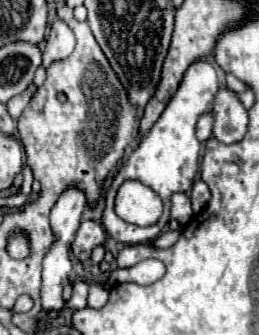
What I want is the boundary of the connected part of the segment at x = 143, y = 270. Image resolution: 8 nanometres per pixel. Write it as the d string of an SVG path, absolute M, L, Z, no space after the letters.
M145 259L145 261L137 263L135 267L111 271L109 285L125 283L125 281L133 281L133 283L139 283L139 285L149 285L149 283L155 283L157 279L161 279L163 273L165 273L165 265L161 261Z

